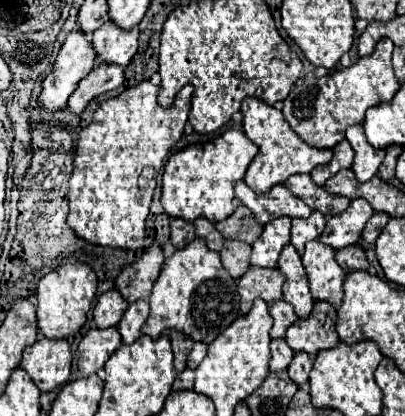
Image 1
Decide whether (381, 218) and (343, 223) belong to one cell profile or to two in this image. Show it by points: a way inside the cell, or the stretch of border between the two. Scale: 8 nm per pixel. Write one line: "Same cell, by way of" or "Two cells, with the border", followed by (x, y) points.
Two cells, with the border (360, 240), (366, 222), (368, 222), (368, 220), (375, 214), (375, 212)

